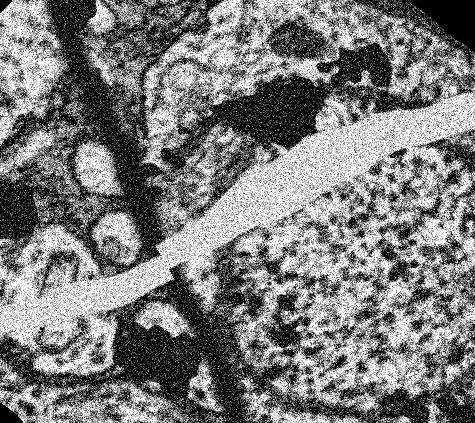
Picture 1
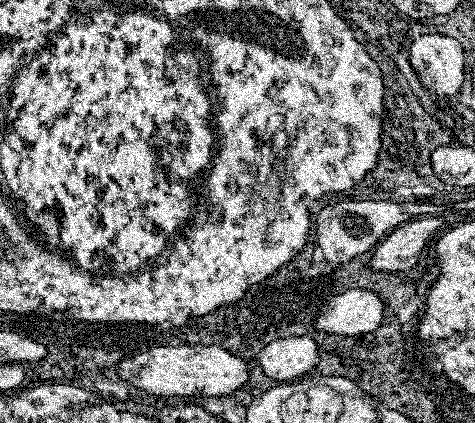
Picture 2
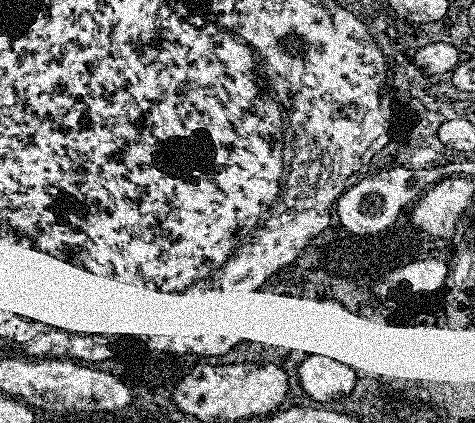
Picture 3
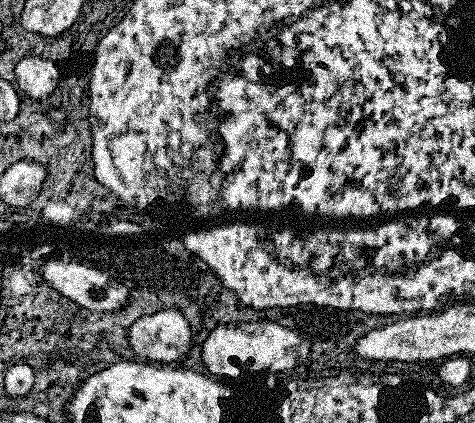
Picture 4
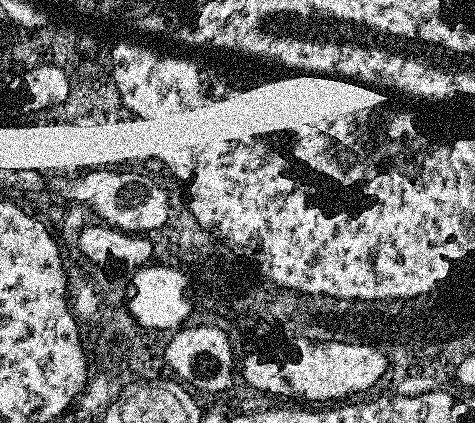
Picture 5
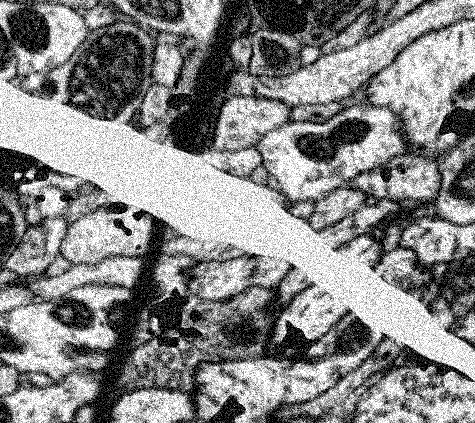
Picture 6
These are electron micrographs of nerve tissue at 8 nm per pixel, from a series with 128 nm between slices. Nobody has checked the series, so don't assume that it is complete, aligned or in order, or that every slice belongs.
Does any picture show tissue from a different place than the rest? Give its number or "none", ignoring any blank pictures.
6

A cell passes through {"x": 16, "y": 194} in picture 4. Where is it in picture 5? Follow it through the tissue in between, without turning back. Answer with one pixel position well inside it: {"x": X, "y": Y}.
{"x": 46, "y": 86}

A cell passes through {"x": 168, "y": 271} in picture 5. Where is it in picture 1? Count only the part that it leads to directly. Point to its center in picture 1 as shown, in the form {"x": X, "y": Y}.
{"x": 101, "y": 173}

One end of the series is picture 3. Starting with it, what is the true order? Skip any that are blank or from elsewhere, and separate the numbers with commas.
3, 4, 1, 2, 5

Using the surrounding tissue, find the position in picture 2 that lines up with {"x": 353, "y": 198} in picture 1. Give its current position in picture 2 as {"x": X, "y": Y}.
{"x": 180, "y": 95}

